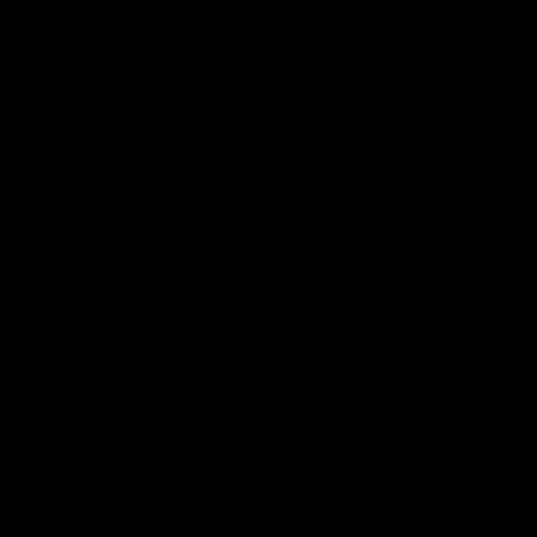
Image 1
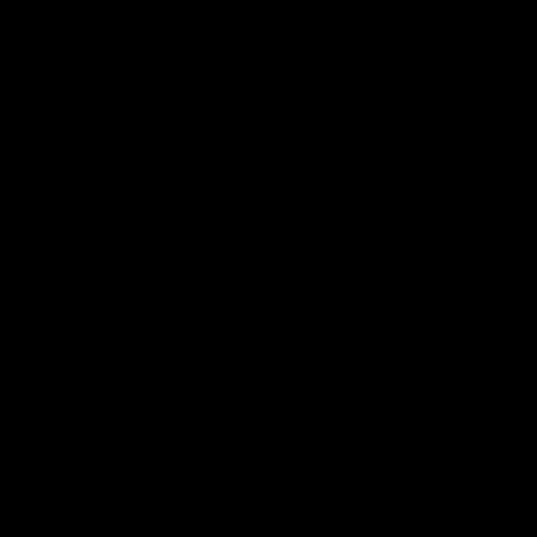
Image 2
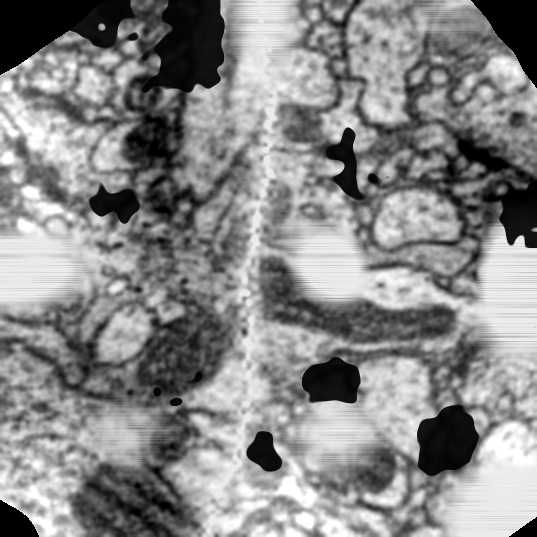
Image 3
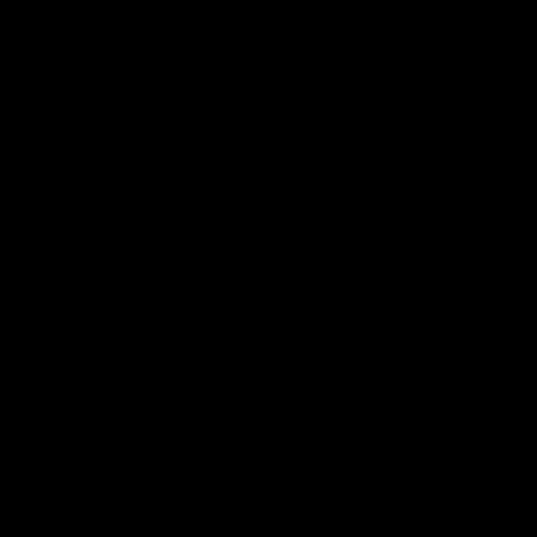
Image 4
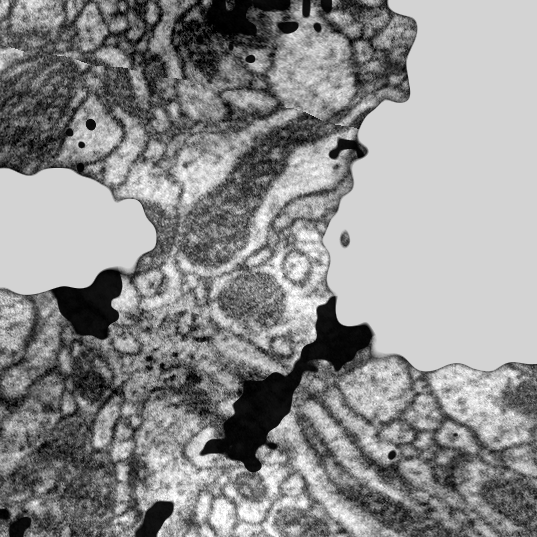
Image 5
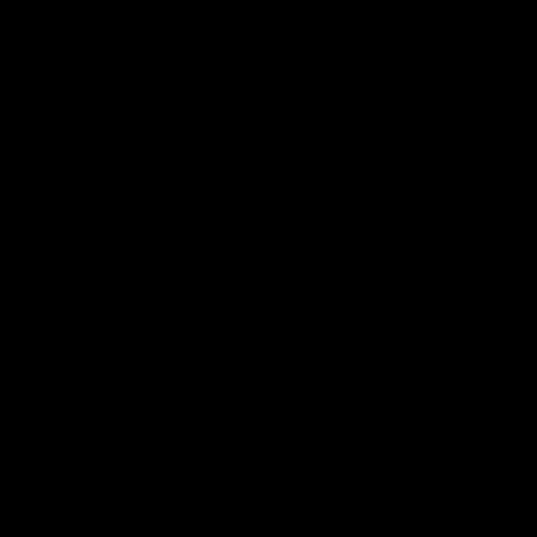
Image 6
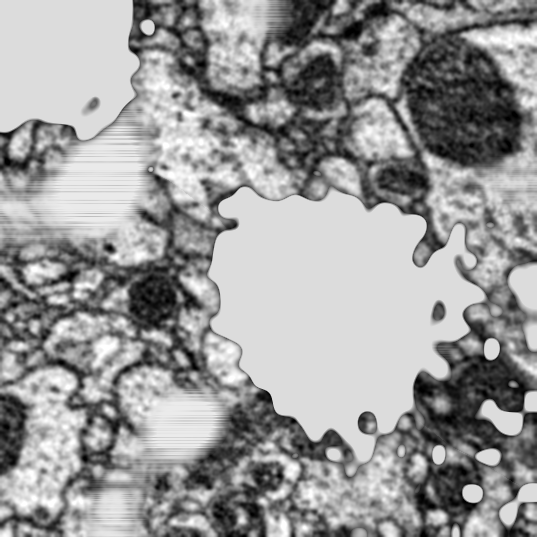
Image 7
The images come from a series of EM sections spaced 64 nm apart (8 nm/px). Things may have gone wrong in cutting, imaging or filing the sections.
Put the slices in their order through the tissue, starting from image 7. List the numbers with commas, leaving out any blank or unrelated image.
7, 5, 3

